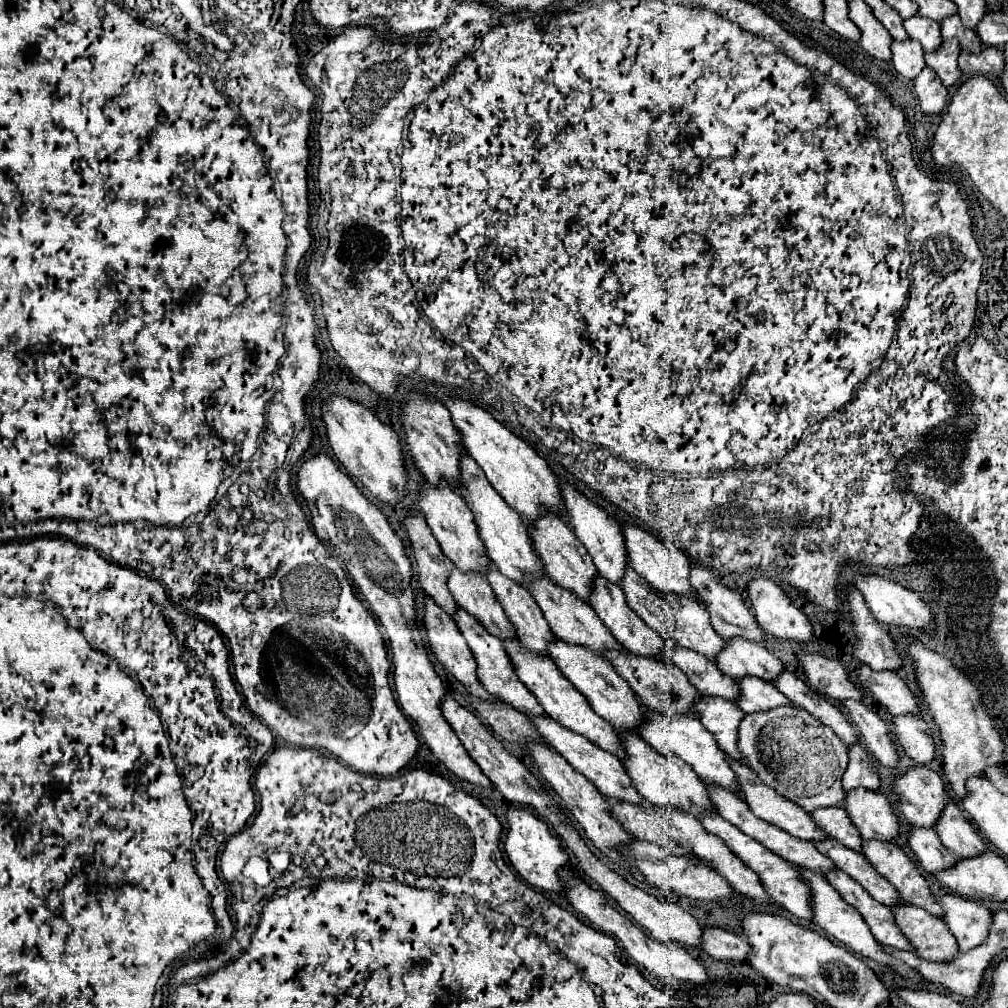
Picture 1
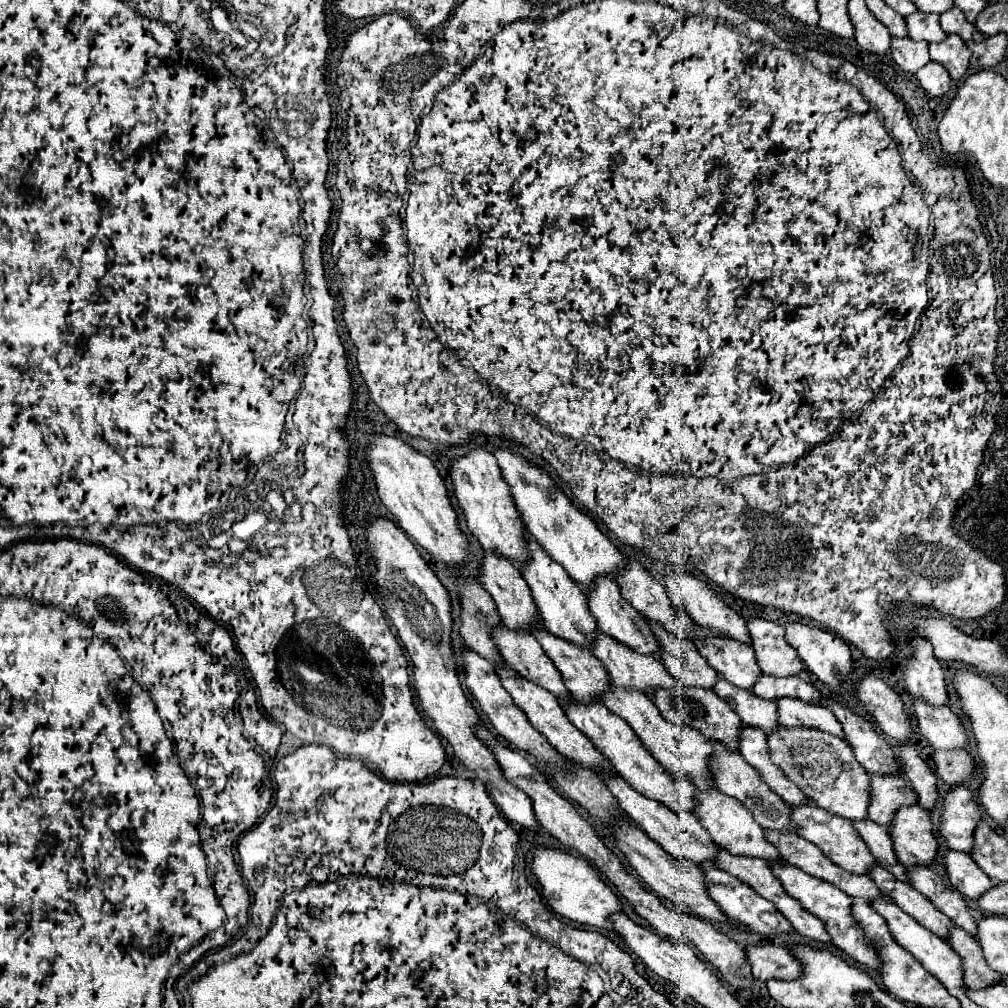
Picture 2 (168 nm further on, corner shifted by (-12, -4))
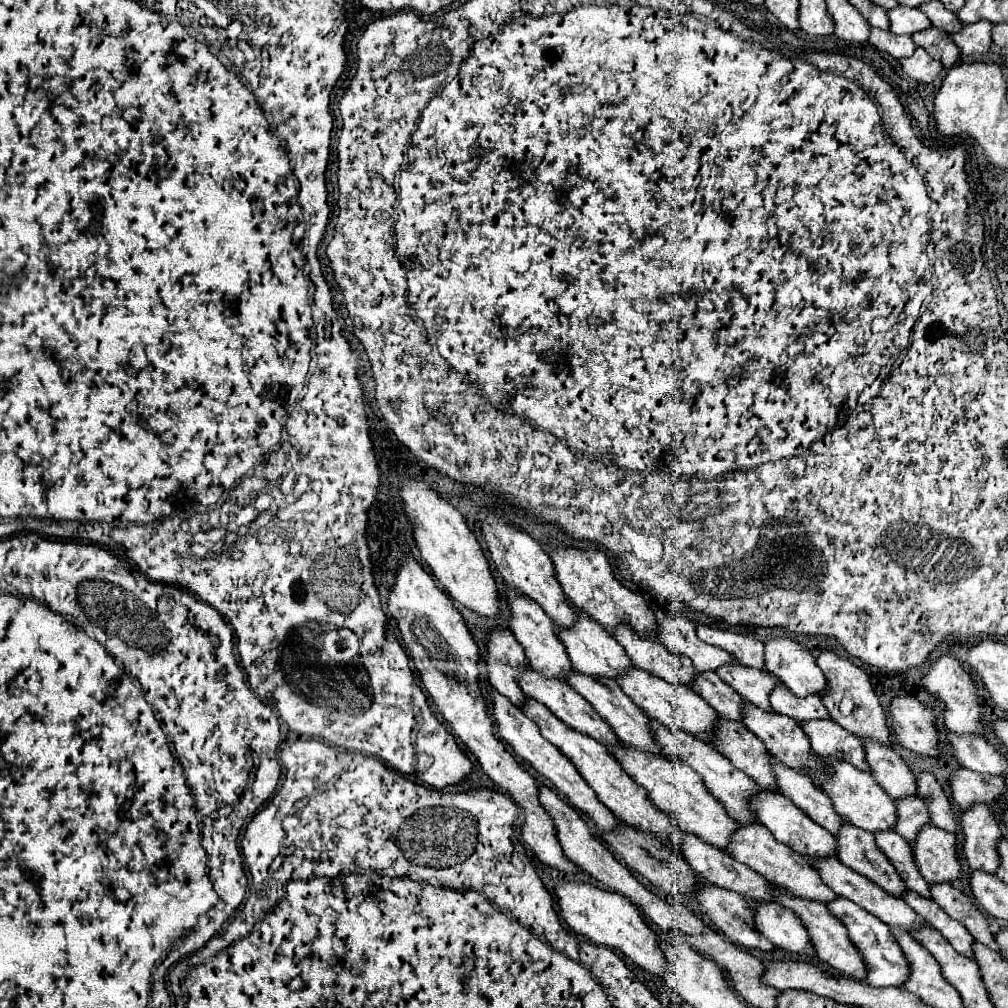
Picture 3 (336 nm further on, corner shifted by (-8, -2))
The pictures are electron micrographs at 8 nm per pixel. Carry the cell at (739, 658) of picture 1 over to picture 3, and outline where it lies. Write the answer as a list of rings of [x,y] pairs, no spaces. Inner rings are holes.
[[[778,684],[770,692],[770,704],[774,712],[786,714],[794,720],[810,720],[810,718],[828,718],[828,710],[822,706],[818,694],[808,694],[806,698],[794,696],[786,686]]]

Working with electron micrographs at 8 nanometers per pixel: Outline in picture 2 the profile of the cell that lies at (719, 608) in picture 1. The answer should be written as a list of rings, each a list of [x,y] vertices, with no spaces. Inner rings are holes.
[[[748,620],[748,630],[752,634],[752,648],[756,652],[756,660],[764,674],[770,676],[798,676],[804,672],[804,662],[798,656],[796,648],[786,642],[784,628],[762,620]]]

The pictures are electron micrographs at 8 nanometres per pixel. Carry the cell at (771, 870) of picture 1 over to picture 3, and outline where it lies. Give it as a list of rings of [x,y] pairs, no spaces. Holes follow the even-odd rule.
[[[836,898],[832,902],[826,904],[830,914],[834,914],[834,918],[838,918],[846,930],[848,930],[848,936],[852,940],[854,946],[858,946],[858,954],[862,958],[862,962],[866,964],[866,982],[870,986],[900,986],[904,980],[906,980],[906,974],[908,974],[908,966],[906,966],[906,960],[902,958],[902,950],[898,946],[898,942],[892,938],[890,934],[890,928],[874,918],[874,914],[862,910],[858,904],[846,900],[846,898]]]

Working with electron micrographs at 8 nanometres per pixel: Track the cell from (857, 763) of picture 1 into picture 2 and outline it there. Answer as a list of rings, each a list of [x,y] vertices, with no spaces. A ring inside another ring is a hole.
[[[872,776],[872,798],[868,808],[868,818],[876,824],[890,826],[894,812],[900,806],[916,804],[916,792],[902,776]]]

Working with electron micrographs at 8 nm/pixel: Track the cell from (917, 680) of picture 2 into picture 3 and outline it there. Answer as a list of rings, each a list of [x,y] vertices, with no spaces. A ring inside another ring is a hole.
[[[940,656],[930,668],[924,672],[920,680],[920,688],[924,688],[928,694],[932,694],[940,702],[942,718],[948,730],[952,732],[970,732],[970,734],[982,734],[982,724],[980,724],[980,714],[982,714],[982,704],[976,694],[976,684],[972,682],[970,674],[950,656]]]

